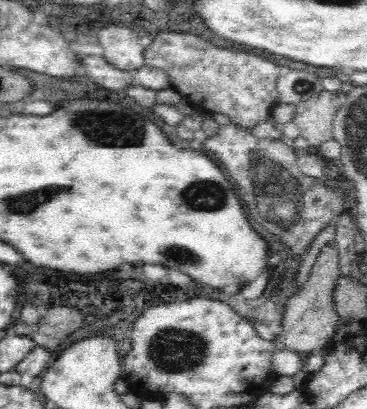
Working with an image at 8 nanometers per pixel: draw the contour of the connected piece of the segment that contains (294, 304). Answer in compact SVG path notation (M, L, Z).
M334 243L321 250L306 282L299 287L299 291L286 302L284 318L282 318L283 333L276 340L277 348L294 350L303 356L325 348L336 334L336 326L341 316L334 308L334 290L338 286L339 252Z

